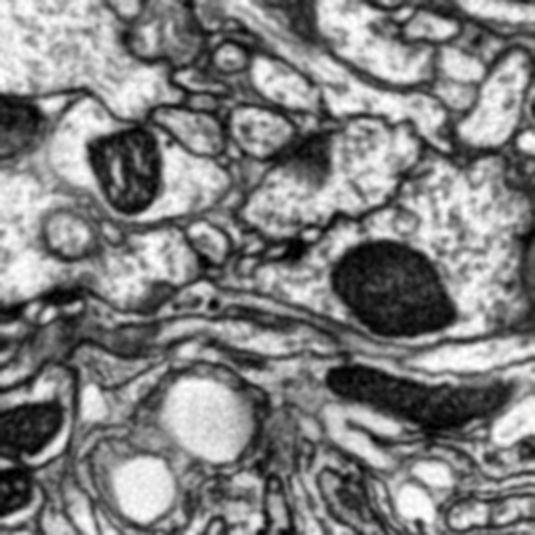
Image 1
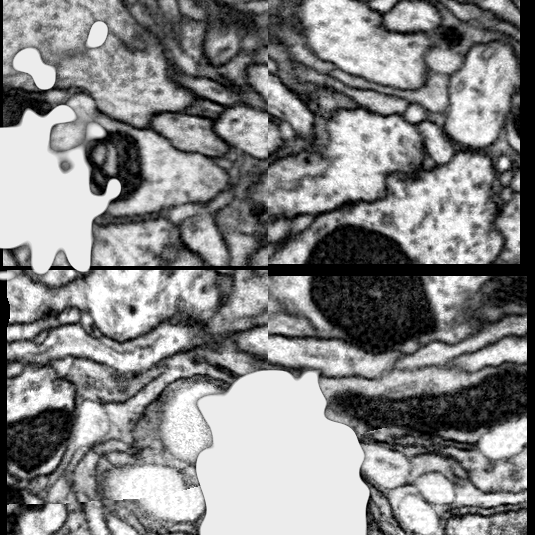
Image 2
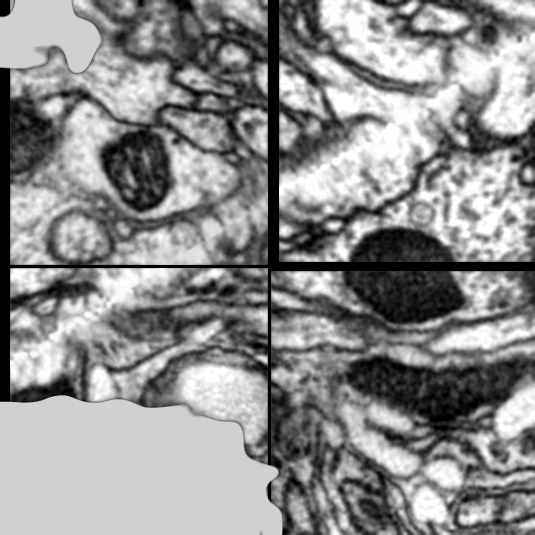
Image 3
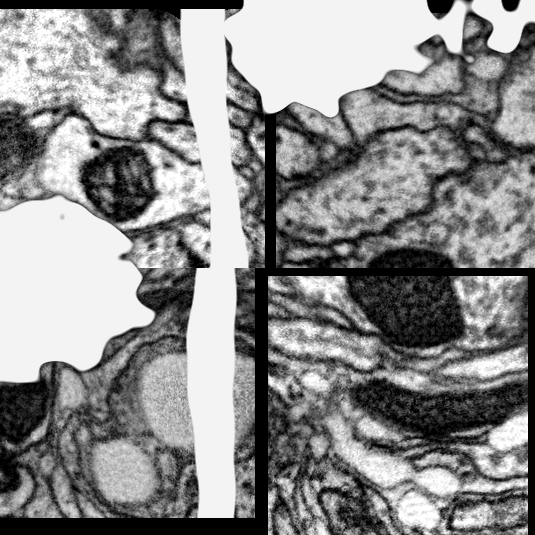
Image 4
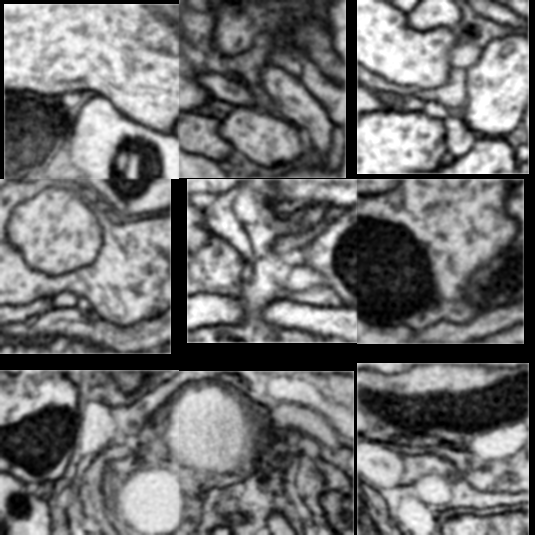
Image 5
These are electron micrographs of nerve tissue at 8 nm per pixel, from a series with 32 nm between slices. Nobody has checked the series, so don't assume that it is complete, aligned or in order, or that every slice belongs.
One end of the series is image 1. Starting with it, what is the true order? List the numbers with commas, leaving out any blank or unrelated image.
1, 3, 4, 2, 5

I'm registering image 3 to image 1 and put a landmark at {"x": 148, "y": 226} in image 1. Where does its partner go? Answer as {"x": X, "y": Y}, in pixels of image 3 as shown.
{"x": 159, "y": 223}

